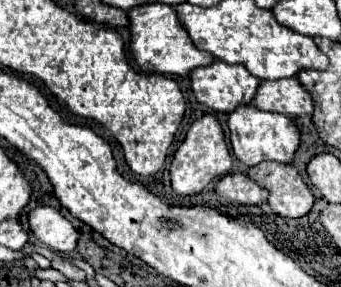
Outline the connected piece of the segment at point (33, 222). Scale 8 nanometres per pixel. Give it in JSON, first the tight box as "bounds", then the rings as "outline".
{"bounds":[28,206,78,252],"outline":[[[38,206],[28,214],[32,234],[56,252],[72,252],[78,246],[78,230],[52,206]]]}

